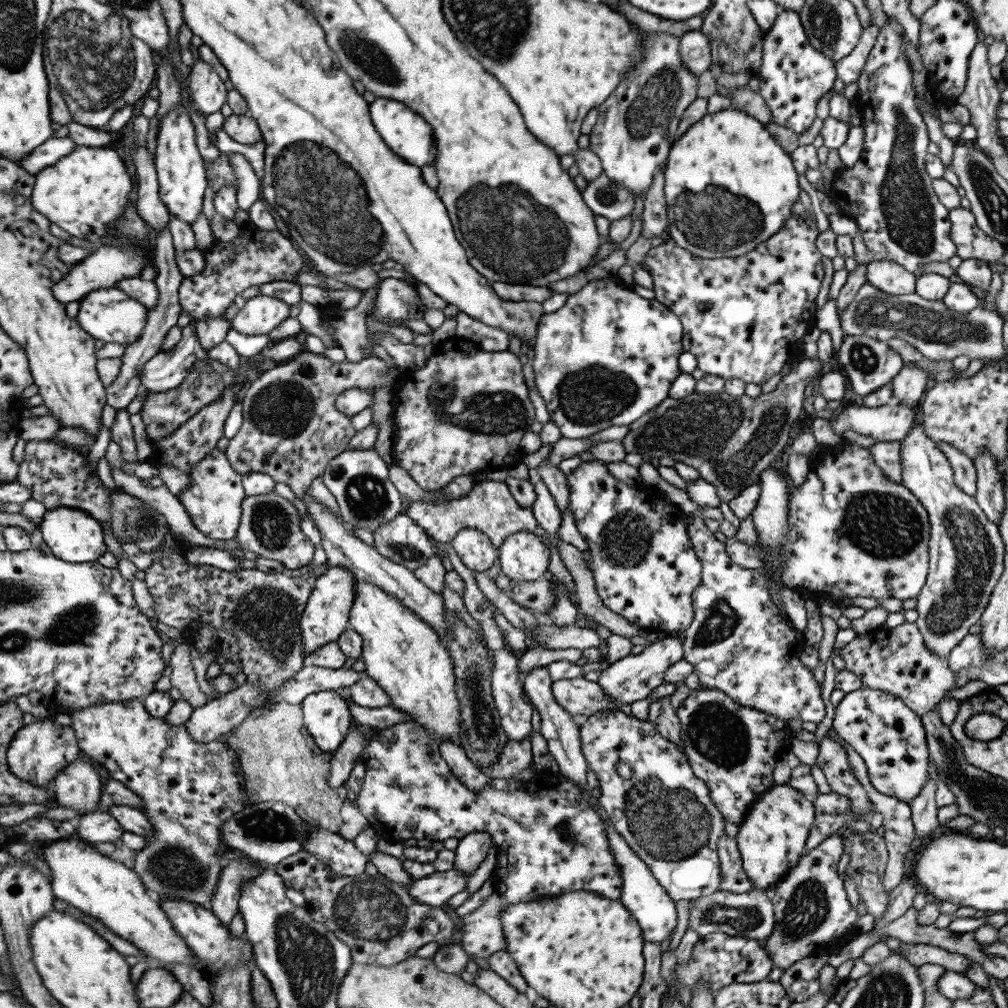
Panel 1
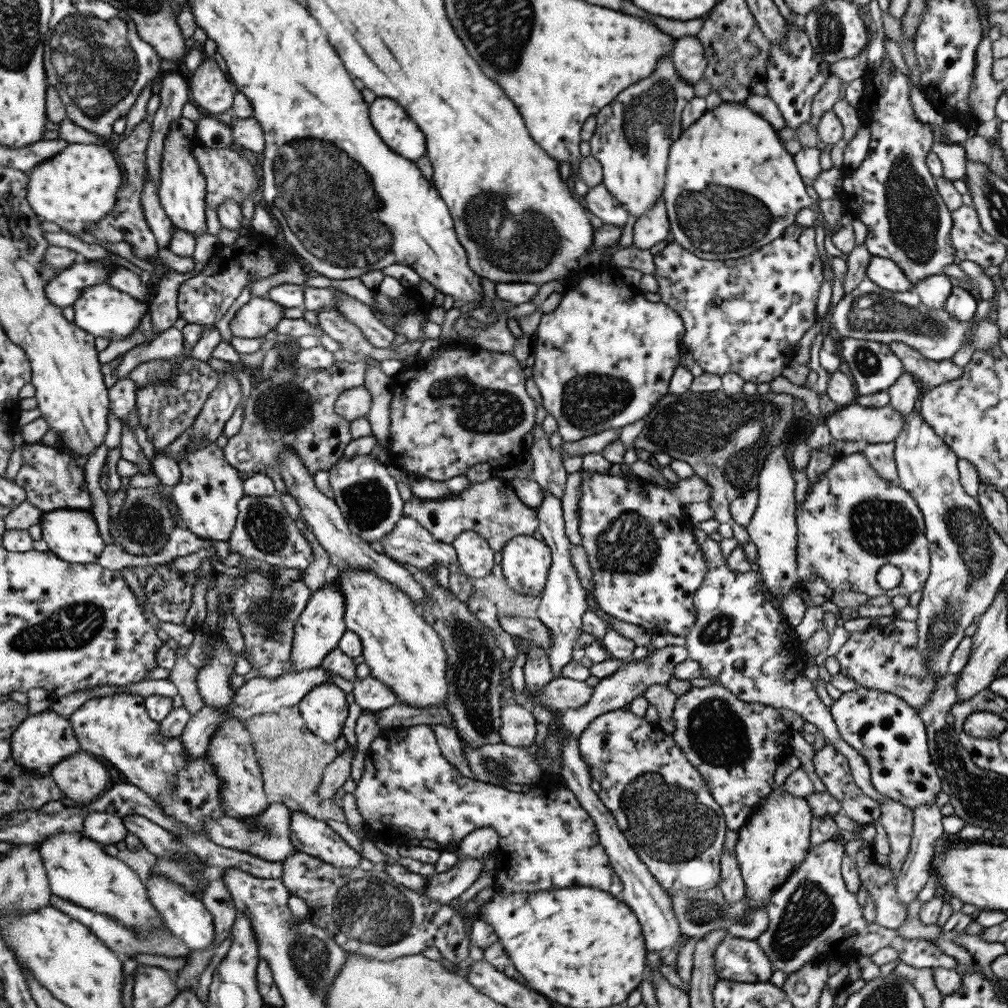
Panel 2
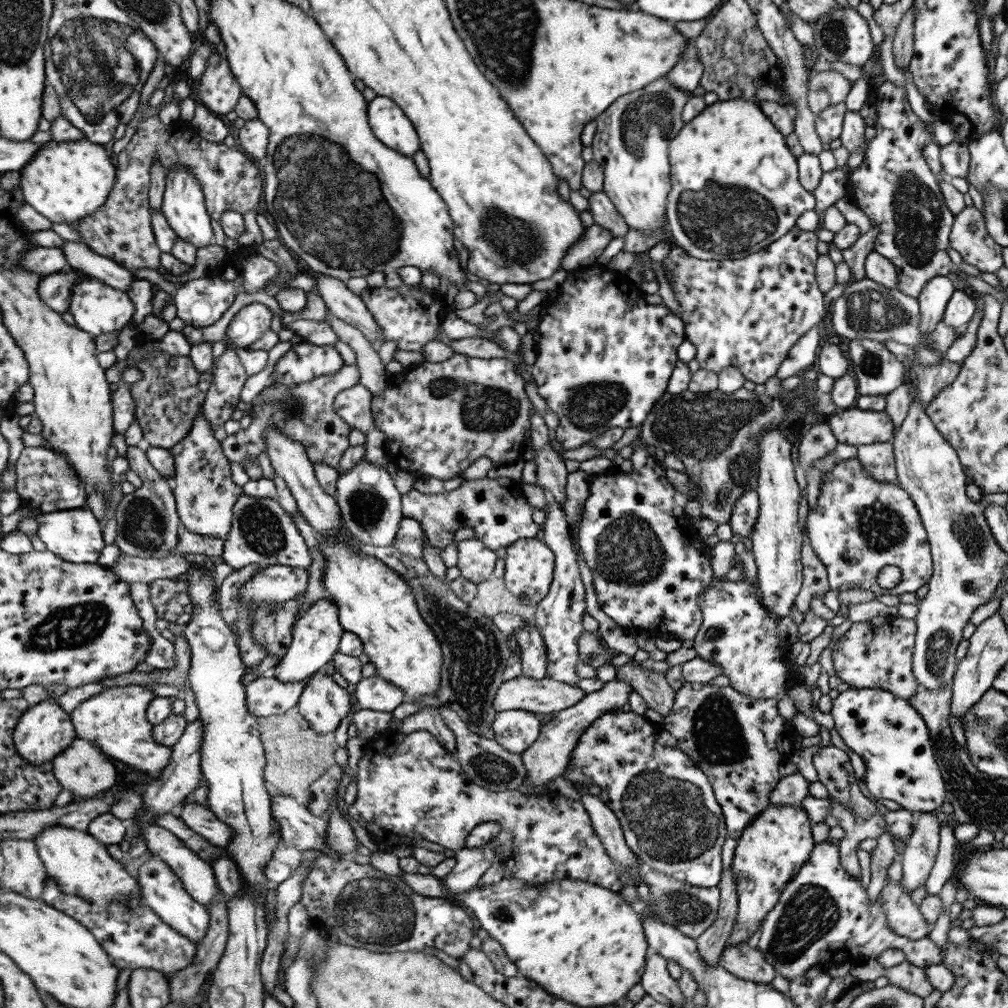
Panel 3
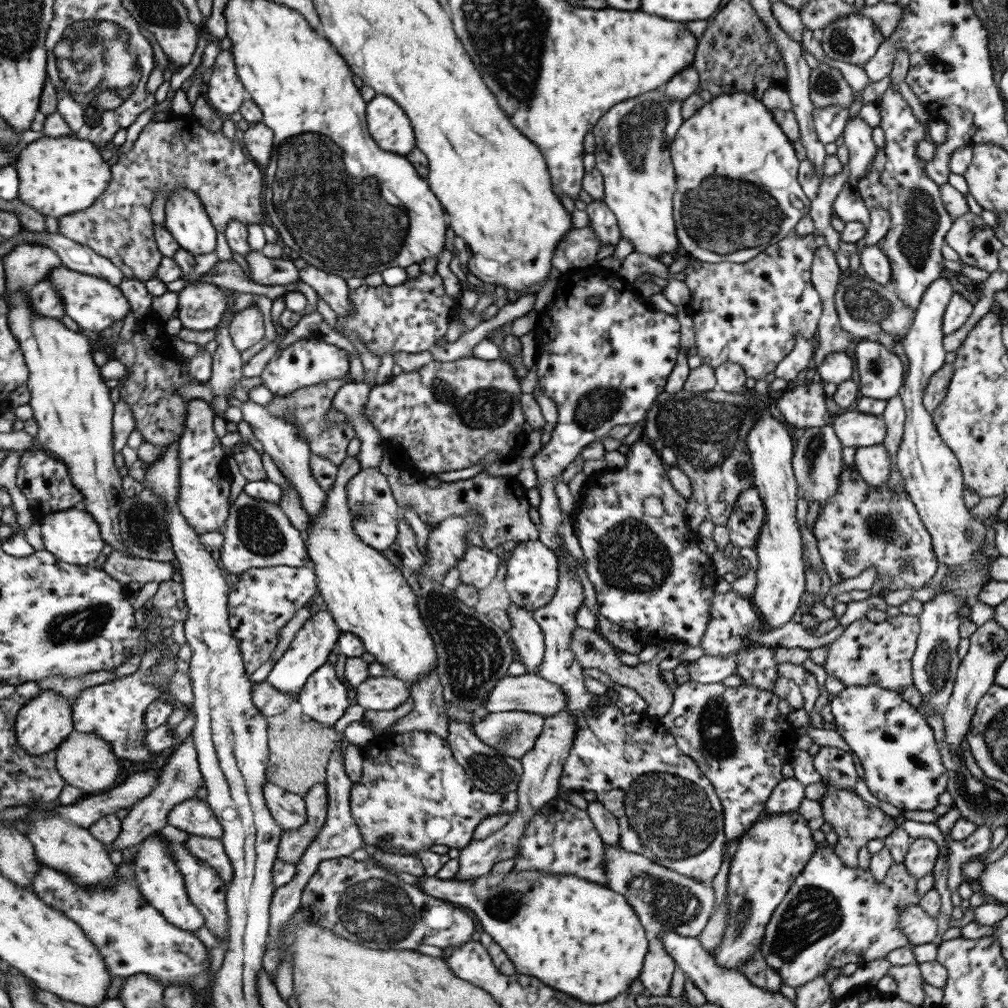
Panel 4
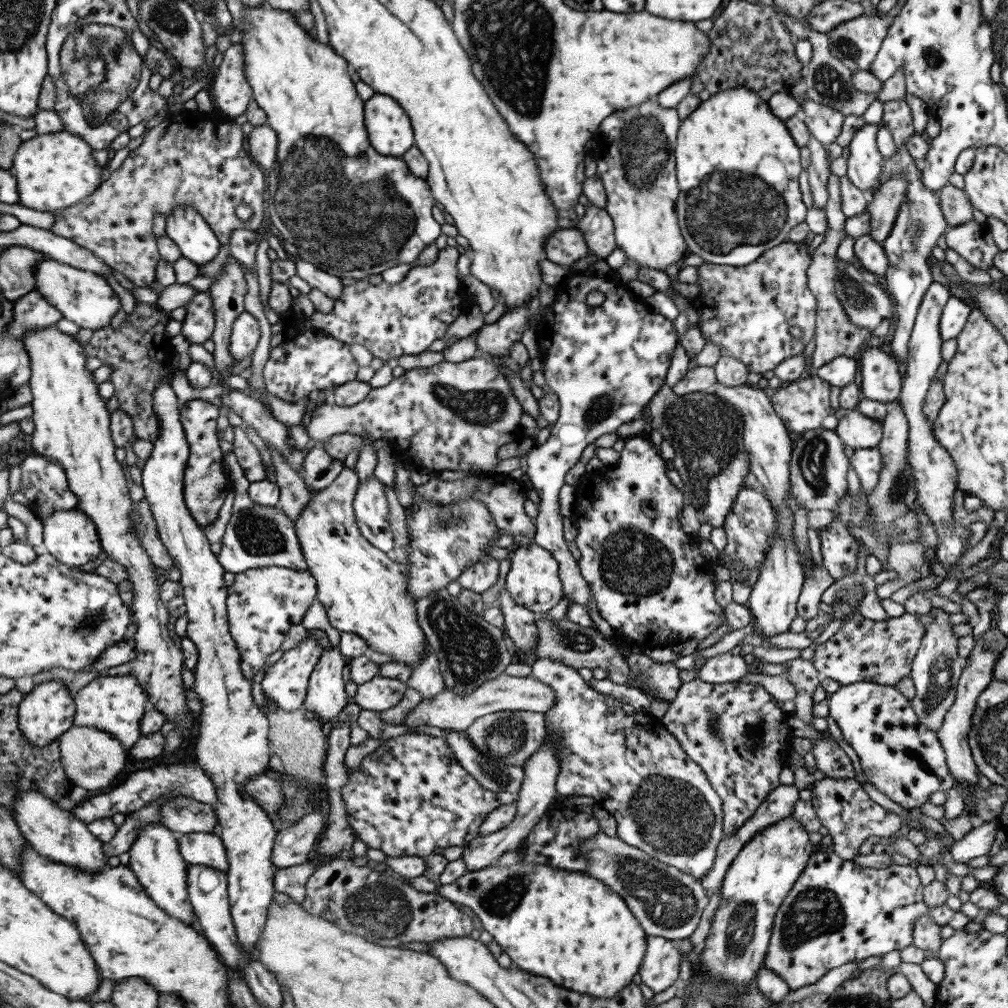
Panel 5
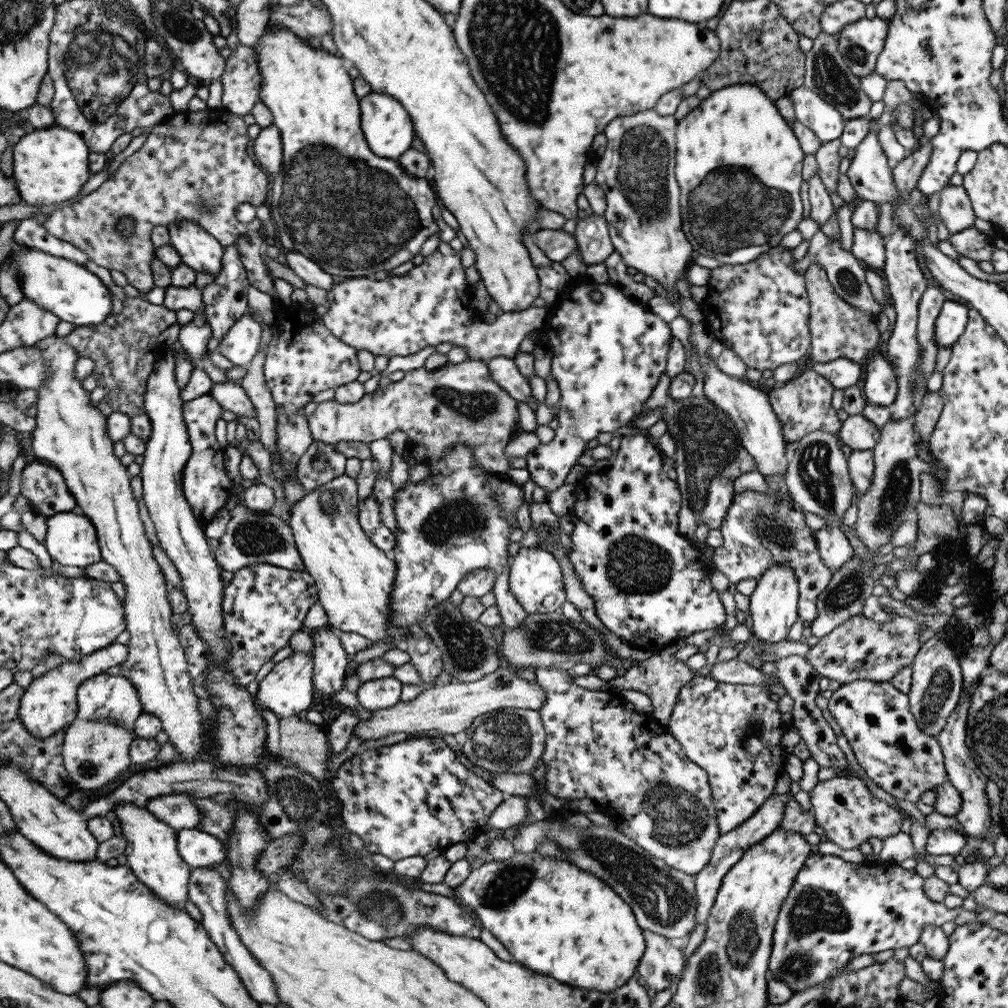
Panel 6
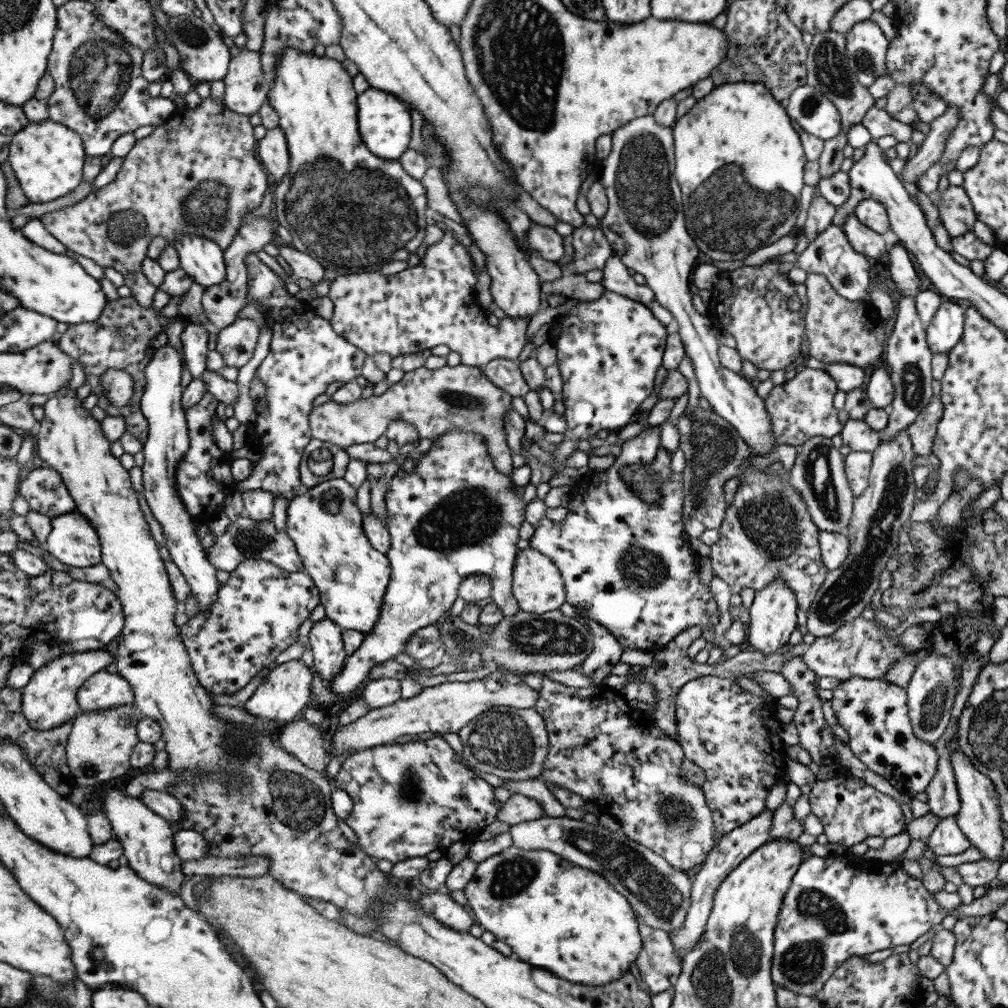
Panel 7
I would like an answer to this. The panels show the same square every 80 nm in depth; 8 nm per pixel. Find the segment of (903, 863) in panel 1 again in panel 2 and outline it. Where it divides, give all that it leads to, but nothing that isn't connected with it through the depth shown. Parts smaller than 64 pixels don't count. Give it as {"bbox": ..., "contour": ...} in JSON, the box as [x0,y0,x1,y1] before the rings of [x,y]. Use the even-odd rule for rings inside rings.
{"bbox":[684,527,912,880],"contour":[[[695,527],[692,529],[692,535],[703,553],[707,572],[701,586],[692,596],[697,615],[693,626],[684,637],[687,659],[701,666],[699,667],[701,677],[719,682],[719,685],[743,702],[766,704],[777,710],[779,708],[793,710],[804,721],[816,726],[816,730],[822,733],[823,739],[828,740],[837,752],[846,757],[855,786],[865,796],[879,803],[878,822],[883,826],[889,843],[888,868],[891,877],[896,880],[900,876],[901,865],[909,853],[912,810],[903,804],[897,804],[892,798],[879,794],[871,786],[867,763],[839,736],[830,715],[830,707],[821,703],[813,684],[803,675],[803,642],[784,622],[780,610],[767,598],[762,578],[757,570],[734,573],[726,565],[716,541]]]}

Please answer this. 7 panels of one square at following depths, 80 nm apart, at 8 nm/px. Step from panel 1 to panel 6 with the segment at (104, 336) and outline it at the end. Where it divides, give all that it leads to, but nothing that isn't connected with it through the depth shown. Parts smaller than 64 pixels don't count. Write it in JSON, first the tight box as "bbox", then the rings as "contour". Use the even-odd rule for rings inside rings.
{"bbox":[3,241,113,327],"contour":[[[13,241],[17,248],[9,252],[3,265],[9,261],[17,270],[24,288],[24,296],[38,302],[45,310],[53,311],[64,322],[79,327],[103,325],[113,312],[111,290],[97,274],[72,260],[35,250]]]}

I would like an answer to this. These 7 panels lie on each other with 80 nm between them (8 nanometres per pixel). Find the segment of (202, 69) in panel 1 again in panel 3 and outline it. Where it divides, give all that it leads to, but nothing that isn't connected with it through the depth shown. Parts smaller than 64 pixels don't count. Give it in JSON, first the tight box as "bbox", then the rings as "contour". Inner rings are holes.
{"bbox":[194,48,242,116],"contour":[[[220,48],[214,49],[204,75],[194,83],[194,87],[196,100],[219,116],[231,112],[242,95]]]}

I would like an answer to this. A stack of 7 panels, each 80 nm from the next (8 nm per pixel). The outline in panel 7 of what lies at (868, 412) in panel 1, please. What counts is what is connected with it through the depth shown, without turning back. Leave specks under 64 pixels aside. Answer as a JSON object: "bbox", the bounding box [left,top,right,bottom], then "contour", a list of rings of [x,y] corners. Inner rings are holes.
{"bbox":[839,419,880,453],"contour":[[[848,419],[839,431],[842,444],[853,452],[871,453],[880,443],[880,434],[863,419]]]}

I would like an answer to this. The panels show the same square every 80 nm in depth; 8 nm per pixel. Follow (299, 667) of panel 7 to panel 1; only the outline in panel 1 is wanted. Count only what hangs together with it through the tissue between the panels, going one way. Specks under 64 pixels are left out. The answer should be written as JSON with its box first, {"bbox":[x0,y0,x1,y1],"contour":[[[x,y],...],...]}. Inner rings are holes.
{"bbox":[299,566,354,658],"contour":[[[326,566],[322,574],[316,576],[307,603],[299,619],[302,642],[302,656],[308,658],[316,648],[326,642],[333,642],[341,632],[348,628],[348,616],[354,599],[354,574],[345,567]]]}

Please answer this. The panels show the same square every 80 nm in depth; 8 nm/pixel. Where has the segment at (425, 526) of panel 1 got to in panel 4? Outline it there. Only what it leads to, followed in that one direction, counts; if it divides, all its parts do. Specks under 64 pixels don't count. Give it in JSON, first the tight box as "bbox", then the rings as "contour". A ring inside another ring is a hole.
{"bbox":[377,449,538,549],"contour":[[[386,449],[383,450],[381,463],[377,470],[387,478],[392,495],[399,508],[411,506],[416,515],[426,525],[435,525],[446,518],[463,517],[468,512],[472,512],[472,514],[480,516],[480,520],[482,520],[478,533],[483,544],[489,549],[495,548],[497,544],[503,544],[503,542],[519,542],[538,538],[538,530],[527,515],[529,506],[526,499],[526,490],[515,477],[488,476],[481,471],[475,476],[467,478],[467,480],[441,482],[439,487],[434,488],[421,485],[419,482],[401,485],[399,483],[399,470],[393,466]]]}

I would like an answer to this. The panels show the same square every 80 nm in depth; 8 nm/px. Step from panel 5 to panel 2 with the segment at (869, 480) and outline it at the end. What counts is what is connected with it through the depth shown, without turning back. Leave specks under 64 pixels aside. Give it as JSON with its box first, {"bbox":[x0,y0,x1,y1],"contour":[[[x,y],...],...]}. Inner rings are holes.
{"bbox":[860,442,897,483],"contour":[[[879,442],[877,444],[861,445],[860,452],[863,453],[863,458],[867,460],[867,464],[871,466],[871,470],[892,483],[896,483],[897,474],[894,462],[894,442]]]}

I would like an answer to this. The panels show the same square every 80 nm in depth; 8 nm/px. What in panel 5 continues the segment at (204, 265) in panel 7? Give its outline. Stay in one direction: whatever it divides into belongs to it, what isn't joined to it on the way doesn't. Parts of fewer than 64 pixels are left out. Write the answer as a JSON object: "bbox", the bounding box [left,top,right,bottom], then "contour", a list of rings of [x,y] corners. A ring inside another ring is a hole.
{"bbox":[166,205,220,266],"contour":[[[179,205],[166,218],[166,231],[177,243],[183,256],[193,259],[199,266],[211,262],[220,253],[218,234],[191,205]]]}

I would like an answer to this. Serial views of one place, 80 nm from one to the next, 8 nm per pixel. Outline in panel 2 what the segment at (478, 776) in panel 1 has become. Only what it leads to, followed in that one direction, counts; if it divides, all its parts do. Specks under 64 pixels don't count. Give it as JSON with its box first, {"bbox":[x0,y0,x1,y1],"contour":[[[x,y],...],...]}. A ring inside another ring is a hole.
{"bbox":[427,724,474,780],"contour":[[[427,724],[433,731],[437,746],[443,758],[452,764],[461,776],[474,780],[473,773],[465,758],[460,738],[456,735],[454,728],[445,727],[441,724]]]}

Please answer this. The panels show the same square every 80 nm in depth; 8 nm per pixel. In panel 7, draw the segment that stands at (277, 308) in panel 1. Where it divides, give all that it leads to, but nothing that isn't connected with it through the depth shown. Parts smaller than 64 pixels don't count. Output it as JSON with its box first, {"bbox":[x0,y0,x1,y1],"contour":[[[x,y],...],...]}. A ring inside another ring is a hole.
{"bbox":[216,318,259,369],"contour":[[[237,318],[219,331],[216,350],[223,358],[223,365],[236,369],[244,366],[253,355],[258,335],[259,327],[247,318]]]}

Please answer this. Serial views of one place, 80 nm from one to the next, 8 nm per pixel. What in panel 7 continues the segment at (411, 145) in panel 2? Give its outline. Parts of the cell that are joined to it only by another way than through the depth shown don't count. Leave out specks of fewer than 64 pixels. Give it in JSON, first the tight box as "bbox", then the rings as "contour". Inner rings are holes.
{"bbox":[356,88,411,160],"contour":[[[368,88],[356,96],[357,128],[363,144],[379,158],[397,160],[409,144],[411,116],[405,103],[396,96]]]}

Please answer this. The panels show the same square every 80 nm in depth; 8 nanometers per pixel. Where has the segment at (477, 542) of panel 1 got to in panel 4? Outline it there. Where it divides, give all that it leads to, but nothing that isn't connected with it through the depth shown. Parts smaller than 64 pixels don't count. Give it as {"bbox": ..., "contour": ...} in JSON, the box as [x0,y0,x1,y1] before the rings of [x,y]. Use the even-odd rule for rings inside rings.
{"bbox":[456,544,498,590],"contour":[[[469,544],[457,561],[456,568],[459,571],[460,582],[470,584],[478,590],[491,582],[497,565],[498,558],[494,553]]]}

